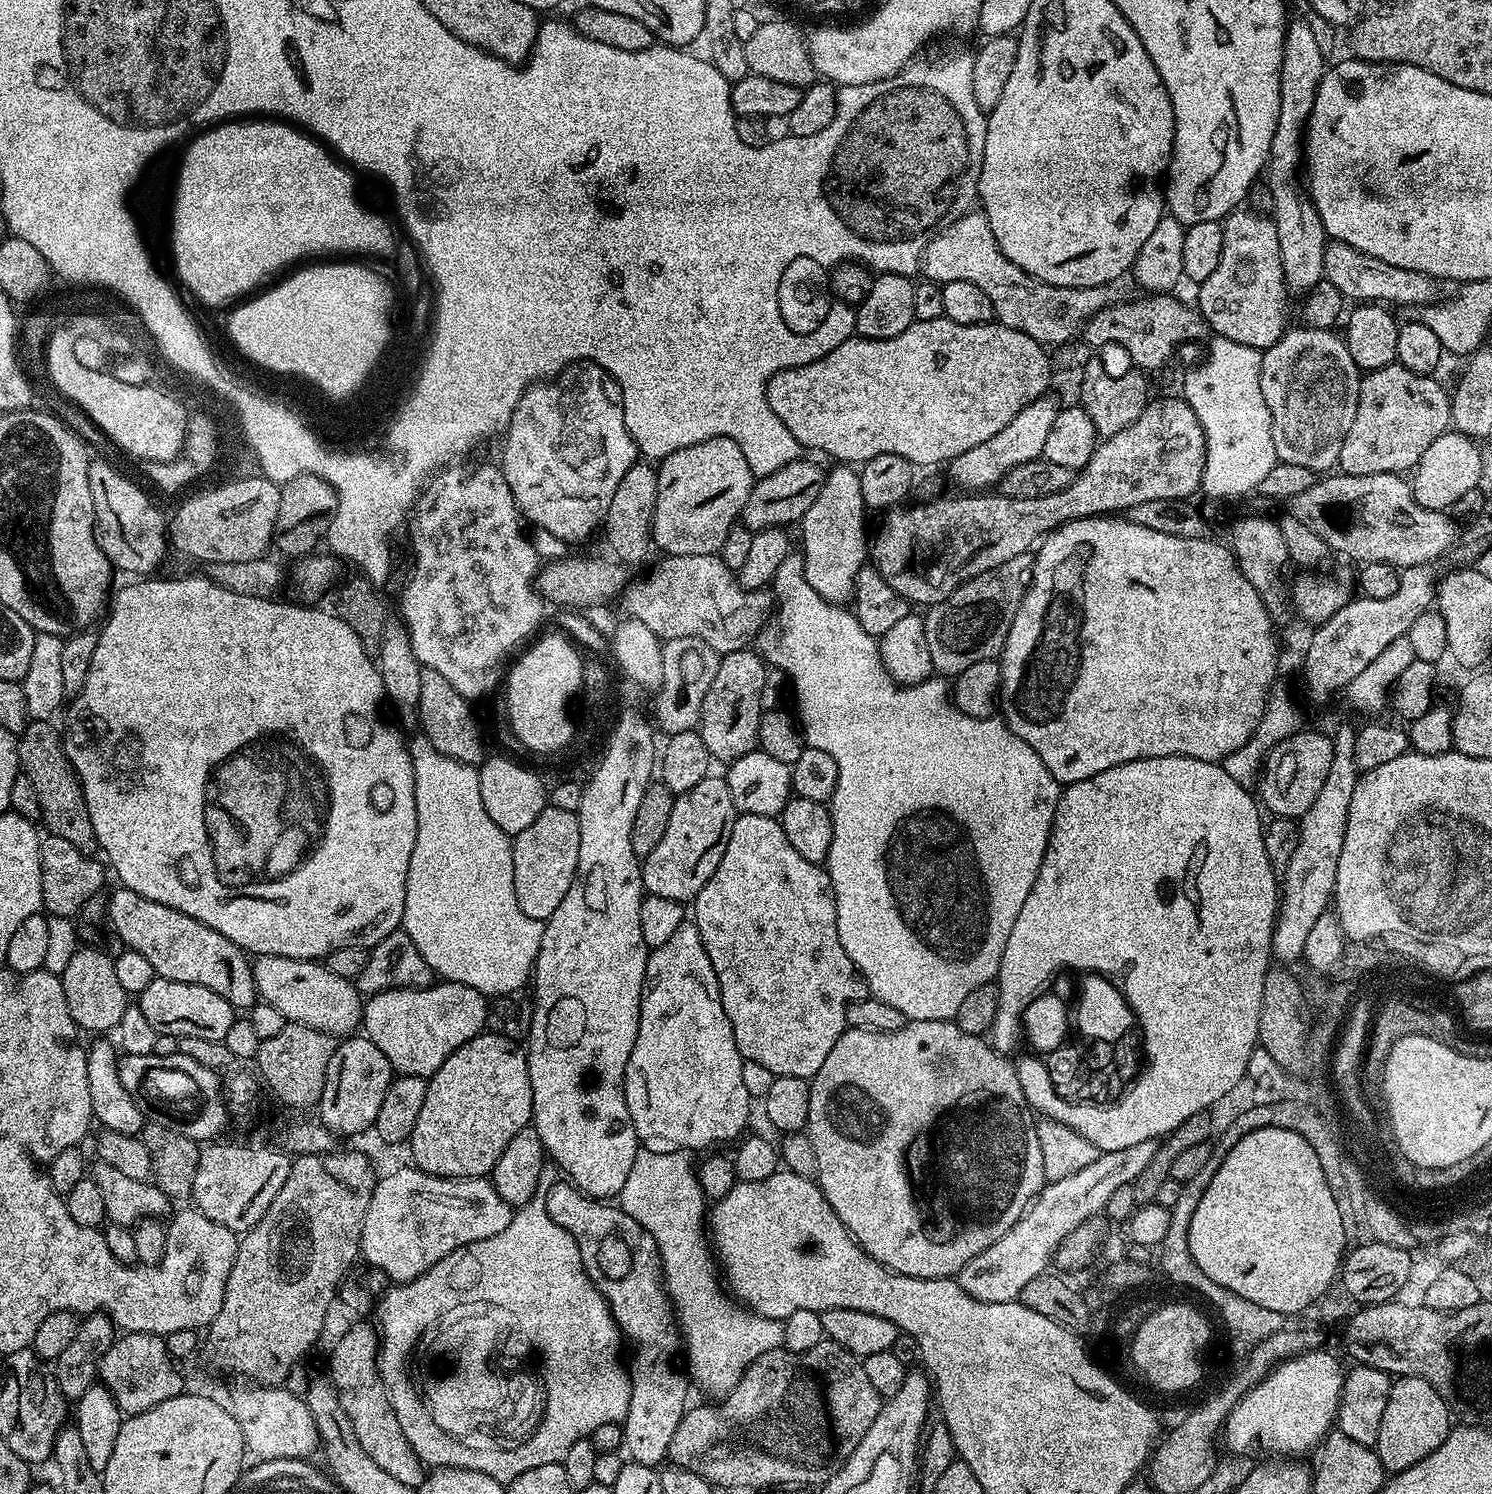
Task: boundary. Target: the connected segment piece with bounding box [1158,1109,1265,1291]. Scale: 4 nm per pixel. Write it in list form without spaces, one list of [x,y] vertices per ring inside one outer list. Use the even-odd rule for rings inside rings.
[[[1241,1109],[1237,1111],[1231,1120],[1224,1126],[1225,1130],[1221,1134],[1218,1142],[1215,1141],[1213,1145],[1212,1154],[1209,1162],[1206,1162],[1205,1168],[1195,1178],[1190,1178],[1190,1182],[1183,1185],[1182,1191],[1178,1194],[1178,1199],[1174,1206],[1171,1208],[1171,1222],[1169,1231],[1166,1233],[1166,1237],[1163,1238],[1163,1242],[1158,1248],[1158,1260],[1160,1256],[1160,1266],[1163,1274],[1174,1284],[1181,1284],[1181,1287],[1193,1291],[1196,1284],[1192,1284],[1192,1263],[1194,1262],[1194,1256],[1190,1254],[1189,1246],[1189,1228],[1190,1221],[1194,1216],[1194,1211],[1198,1208],[1198,1204],[1202,1200],[1202,1195],[1206,1192],[1206,1188],[1210,1184],[1214,1174],[1217,1173],[1218,1168],[1221,1166],[1221,1162],[1225,1160],[1225,1157],[1230,1150],[1245,1137],[1246,1134],[1252,1133],[1256,1129],[1264,1129],[1264,1120],[1256,1120],[1256,1116],[1248,1116],[1248,1113]],[[1244,1124],[1252,1124],[1252,1130],[1250,1128],[1244,1128]]]

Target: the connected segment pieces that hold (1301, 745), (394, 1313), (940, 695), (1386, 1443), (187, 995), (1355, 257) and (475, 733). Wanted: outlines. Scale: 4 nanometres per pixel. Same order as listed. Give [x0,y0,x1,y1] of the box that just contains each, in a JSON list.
[[1258,730,1334,818],[375,1194,632,1463],[771,551,1062,1021],[1374,1376,1454,1474],[138,976,238,1041],[1324,240,1441,306],[418,667,486,766]]

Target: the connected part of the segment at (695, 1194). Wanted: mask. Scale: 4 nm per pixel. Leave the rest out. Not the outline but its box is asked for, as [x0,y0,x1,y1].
[622,1151,784,1398]

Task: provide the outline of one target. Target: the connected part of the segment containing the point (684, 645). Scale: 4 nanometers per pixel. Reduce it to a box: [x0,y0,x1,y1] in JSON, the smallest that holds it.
[656,636,720,735]

